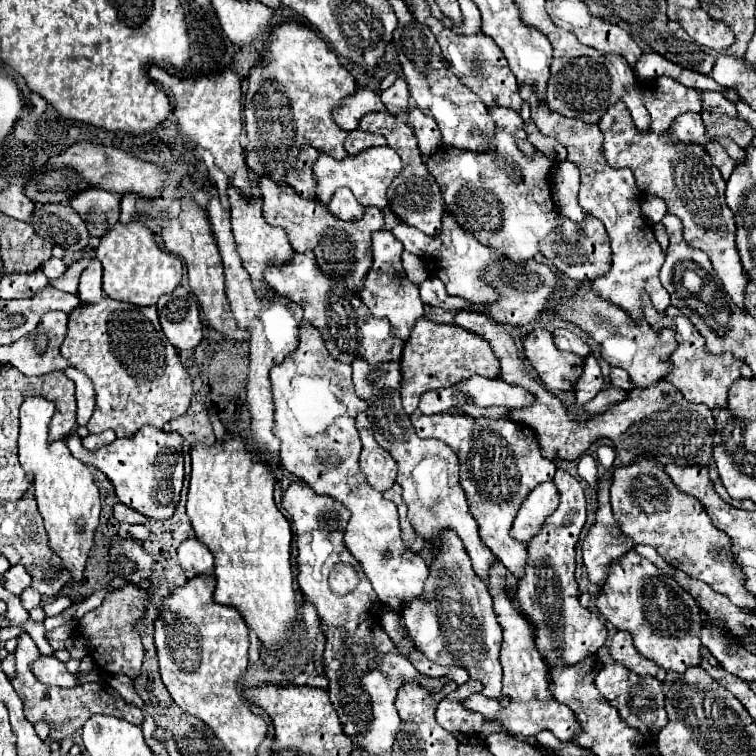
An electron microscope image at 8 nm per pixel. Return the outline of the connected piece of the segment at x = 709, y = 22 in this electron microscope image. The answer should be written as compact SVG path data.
M703 8L679 10L679 24L695 42L713 50L729 48L735 42L735 36L729 26L725 26L725 22L713 20Z

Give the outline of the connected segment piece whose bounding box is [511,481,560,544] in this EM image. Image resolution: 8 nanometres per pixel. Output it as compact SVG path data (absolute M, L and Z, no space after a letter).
M552 481L537 486L521 504L511 528L511 538L527 544L539 534L545 518L557 510L559 502L559 492Z

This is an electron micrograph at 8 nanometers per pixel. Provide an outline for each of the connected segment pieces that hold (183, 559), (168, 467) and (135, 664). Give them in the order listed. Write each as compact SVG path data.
M185 540L179 550L179 564L185 570L187 578L193 578L197 574L207 574L213 572L213 554L209 548L197 540Z
M143 426L137 434L125 440L115 440L101 450L85 449L79 436L69 436L66 444L77 460L99 468L111 480L117 498L125 506L153 520L167 520L173 516L183 484L183 438L179 434Z
M127 584L119 590L113 590L105 596L103 604L91 612L87 612L79 620L79 632L89 642L89 656L95 660L97 668L109 674L127 674L129 678L137 678L143 664L143 646L141 638L135 630L137 620L145 614L147 592L139 590L133 584Z

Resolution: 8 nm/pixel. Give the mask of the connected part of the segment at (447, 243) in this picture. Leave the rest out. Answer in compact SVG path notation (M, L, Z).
M447 210L443 216L439 236L427 236L403 222L399 222L391 232L395 234L397 240L403 242L407 252L419 256L425 262L425 268L431 276L437 276L445 284L445 290L449 296L461 296L469 302L483 302L483 304L491 304L497 300L495 288L485 286L485 282L481 280L481 274L487 270L487 266L493 260L493 250L483 246L469 230L459 226L457 220Z

